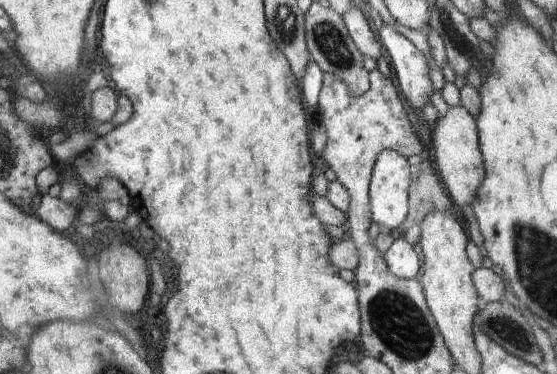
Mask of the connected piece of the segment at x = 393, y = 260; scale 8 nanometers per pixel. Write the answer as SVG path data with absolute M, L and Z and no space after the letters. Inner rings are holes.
M398 235L383 258L392 274L401 279L414 279L420 270L419 255L417 247Z

